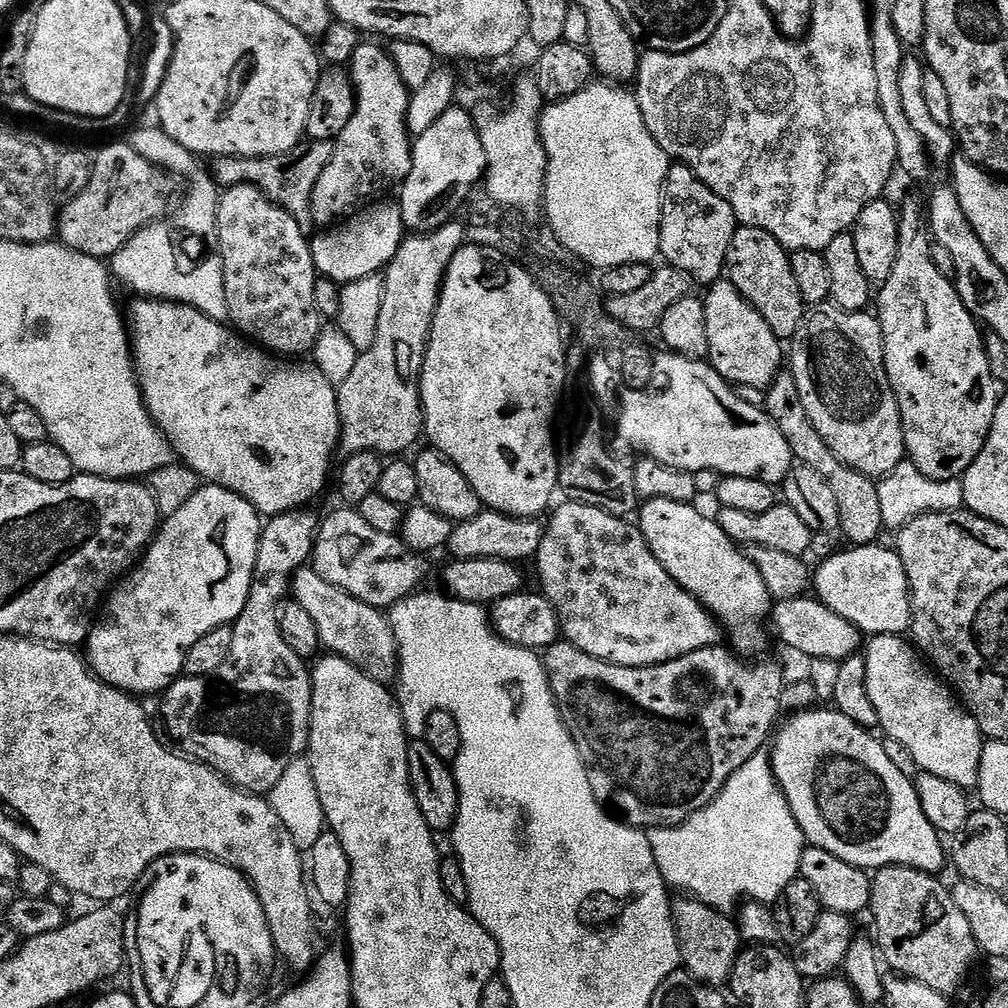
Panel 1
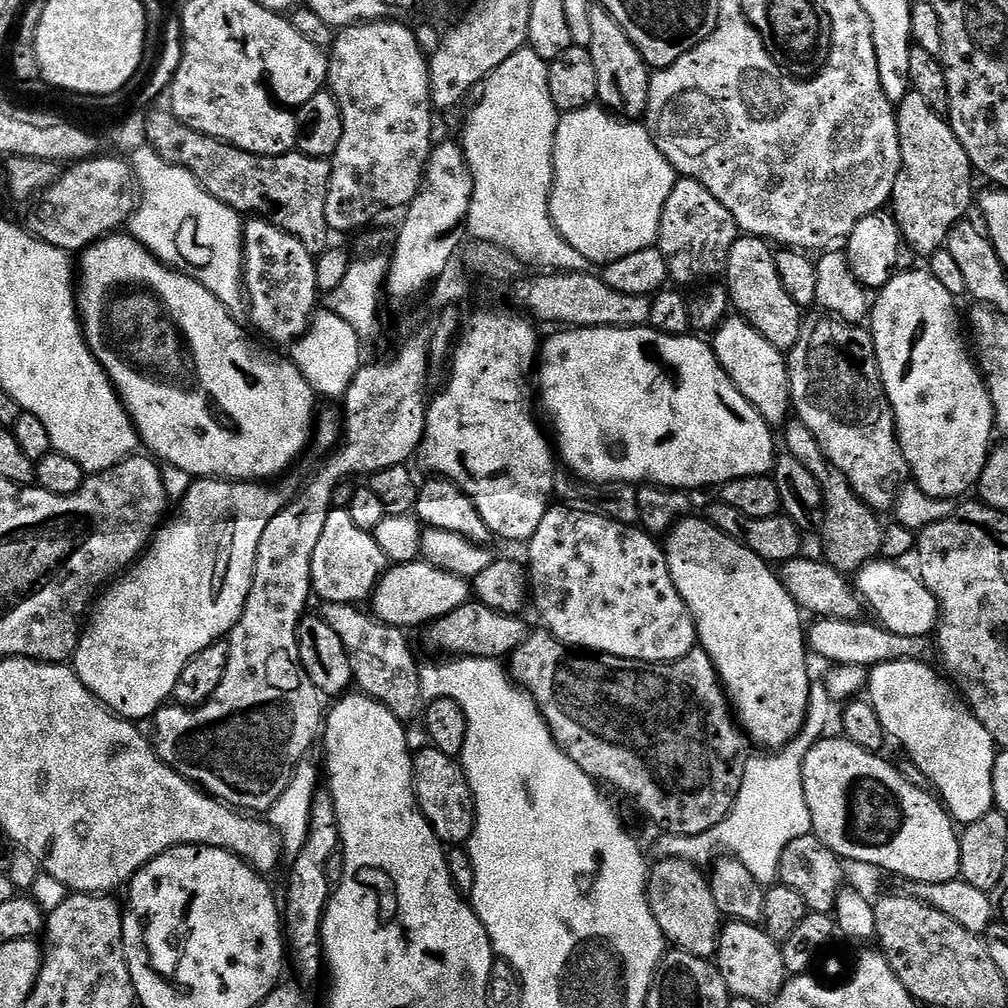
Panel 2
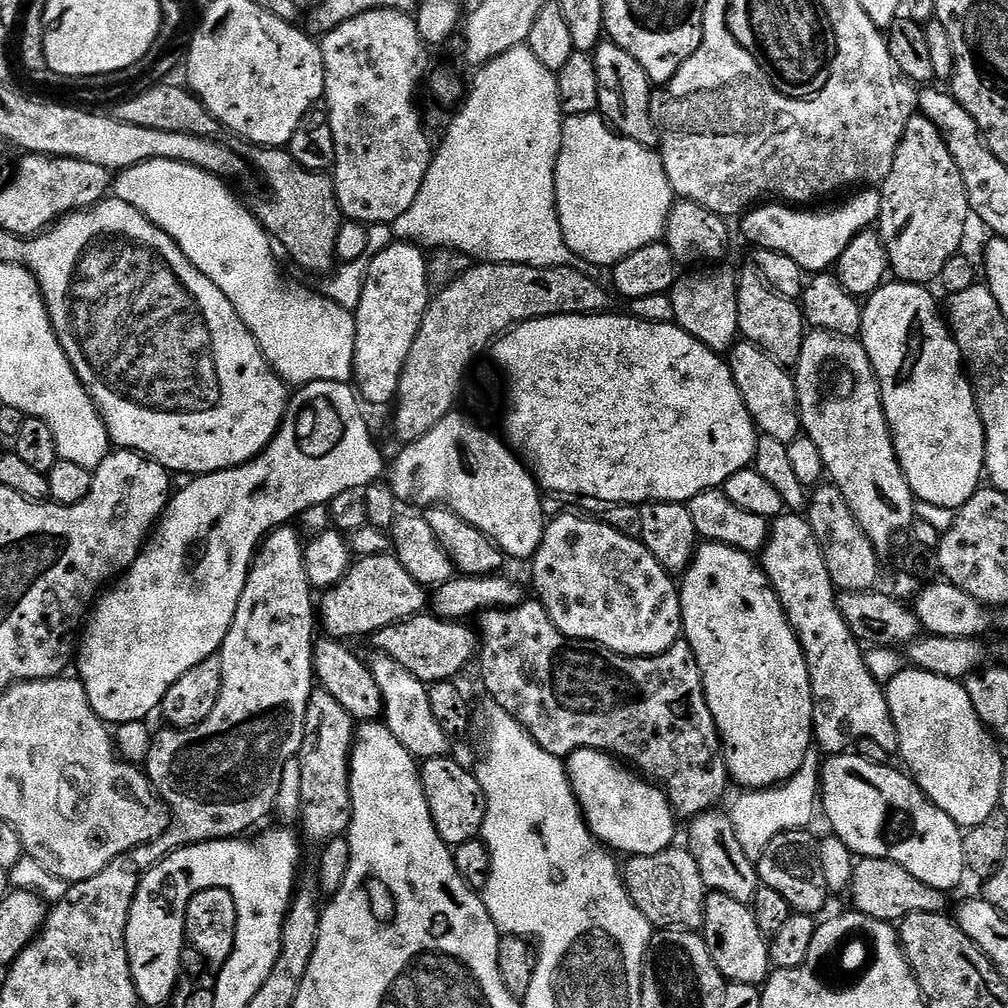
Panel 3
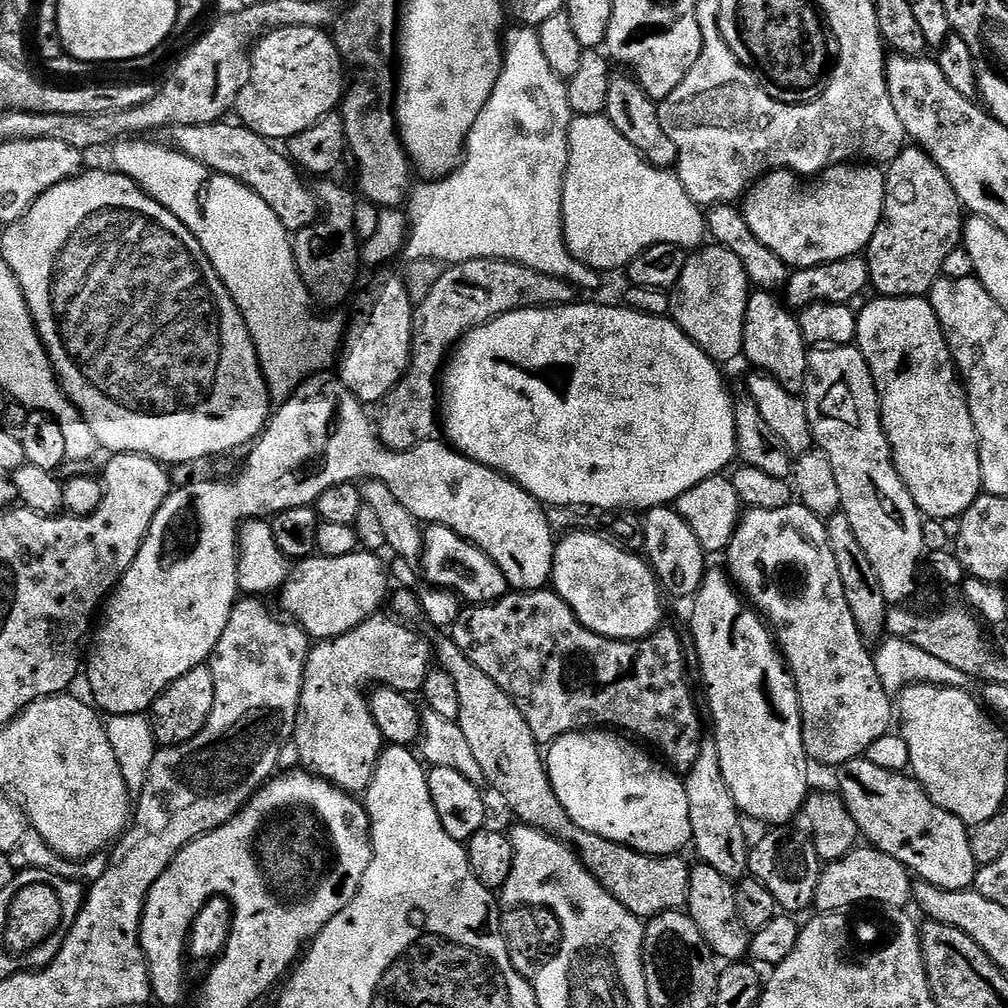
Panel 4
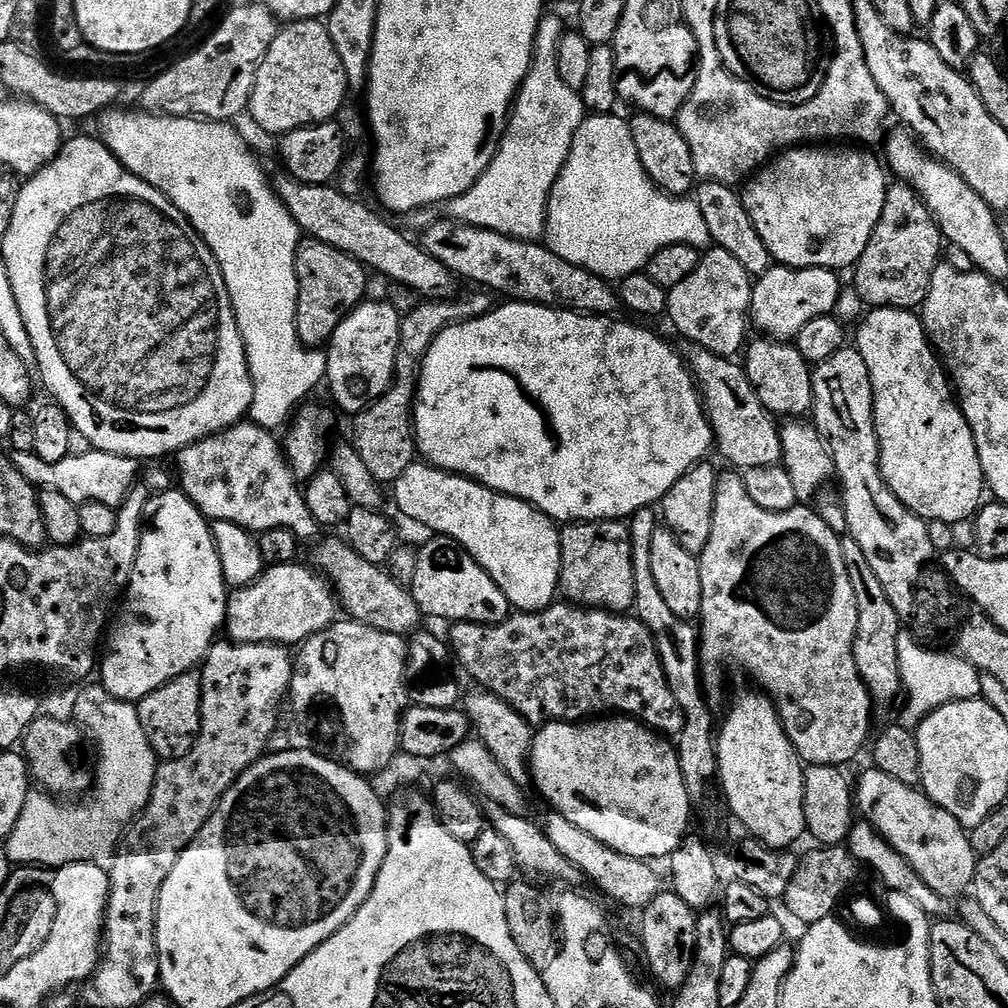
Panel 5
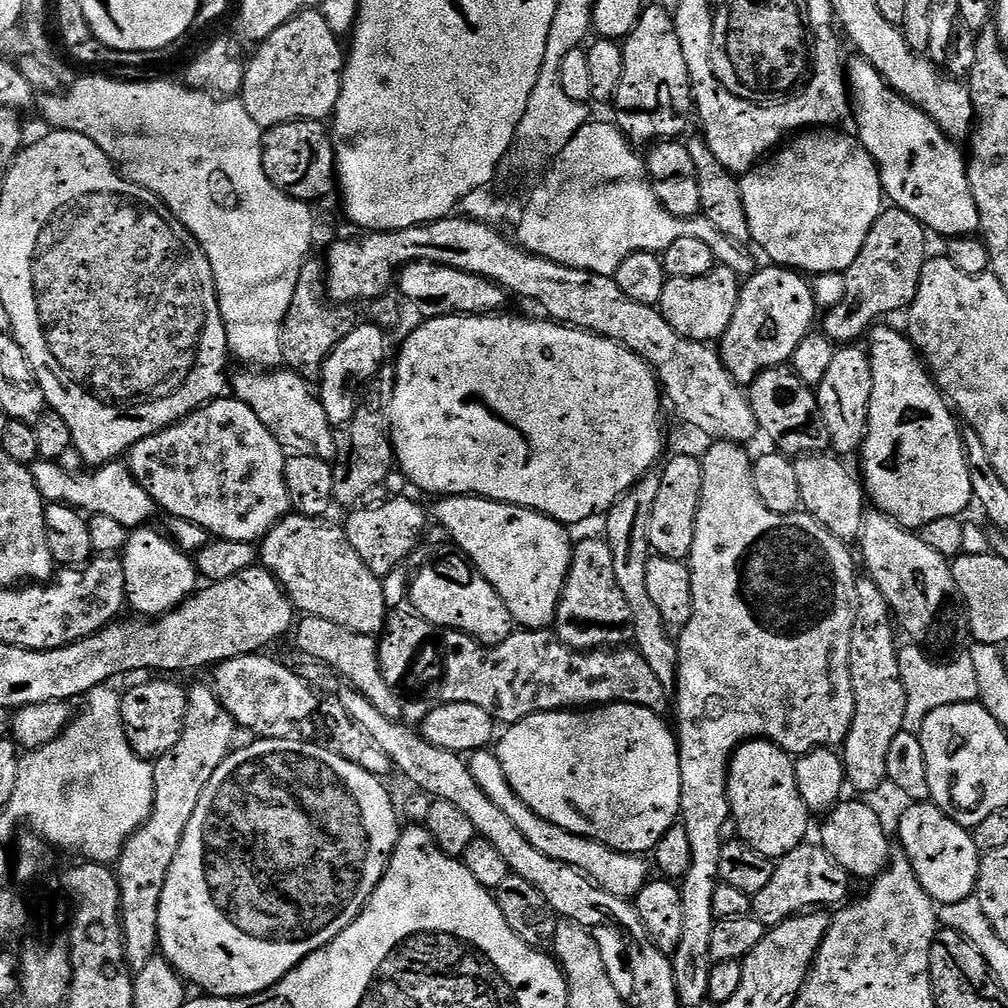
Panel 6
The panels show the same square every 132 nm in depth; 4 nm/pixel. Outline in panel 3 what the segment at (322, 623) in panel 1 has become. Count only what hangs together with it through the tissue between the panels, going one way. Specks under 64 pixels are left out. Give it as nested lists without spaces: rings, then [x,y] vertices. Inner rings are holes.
[[[376,654],[370,660],[370,667],[374,674],[374,682],[378,682],[378,690],[382,690],[382,702],[384,703],[383,723],[388,725],[390,734],[406,746],[411,756],[417,761],[423,762],[434,756],[449,755],[450,737],[442,726],[438,726],[438,718],[434,718],[434,710],[430,710],[430,698],[428,697],[429,685],[423,684],[402,662],[398,662],[393,656]]]

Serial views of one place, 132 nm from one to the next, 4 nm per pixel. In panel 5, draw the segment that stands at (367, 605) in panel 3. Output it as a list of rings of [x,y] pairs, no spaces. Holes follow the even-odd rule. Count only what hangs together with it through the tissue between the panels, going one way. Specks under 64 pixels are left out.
[[[300,563],[265,567],[256,580],[237,587],[229,595],[226,615],[229,641],[299,646],[334,623],[338,616],[338,597],[332,585],[307,563]]]

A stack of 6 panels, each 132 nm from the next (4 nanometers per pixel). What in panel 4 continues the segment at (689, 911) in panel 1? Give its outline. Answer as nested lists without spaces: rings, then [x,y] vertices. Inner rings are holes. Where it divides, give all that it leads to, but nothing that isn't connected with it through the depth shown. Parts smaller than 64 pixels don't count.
[[[440,634],[437,640],[434,640],[434,656],[438,661],[439,667],[450,674],[458,690],[458,718],[456,723],[459,724],[462,734],[466,734],[466,742],[478,761],[478,766],[482,769],[484,775],[483,783],[489,784],[498,795],[504,799],[504,804],[517,816],[521,825],[529,828],[536,828],[539,832],[546,833],[547,836],[555,836],[557,840],[563,841],[580,857],[580,864],[590,873],[595,880],[600,883],[602,890],[610,894],[630,914],[641,918],[651,918],[662,914],[663,912],[681,911],[688,903],[688,891],[690,890],[690,864],[689,861],[683,860],[683,855],[674,856],[647,856],[644,852],[636,852],[632,848],[627,848],[625,844],[610,842],[598,834],[590,834],[582,830],[568,816],[568,812],[558,802],[558,794],[554,794],[552,783],[548,777],[545,757],[542,755],[541,745],[537,744],[534,734],[530,734],[530,726],[526,726],[526,720],[522,718],[522,712],[518,706],[490,678],[487,674],[482,674],[462,650],[452,640],[451,635]]]

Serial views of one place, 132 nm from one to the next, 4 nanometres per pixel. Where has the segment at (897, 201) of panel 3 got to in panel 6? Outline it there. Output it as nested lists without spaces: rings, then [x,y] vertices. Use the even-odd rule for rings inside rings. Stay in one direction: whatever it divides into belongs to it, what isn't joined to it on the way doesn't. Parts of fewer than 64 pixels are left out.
[[[895,206],[885,207],[874,222],[866,242],[854,258],[846,273],[848,292],[838,306],[827,309],[822,316],[822,331],[837,346],[848,346],[860,335],[867,333],[883,316],[907,309],[918,294],[918,282],[922,278],[922,266],[929,259],[929,233],[906,210]]]

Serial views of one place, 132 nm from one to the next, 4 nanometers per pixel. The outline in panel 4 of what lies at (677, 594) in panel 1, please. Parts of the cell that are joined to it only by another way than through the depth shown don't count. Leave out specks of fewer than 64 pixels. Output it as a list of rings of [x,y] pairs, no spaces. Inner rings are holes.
[[[573,530],[556,540],[550,584],[560,595],[562,602],[570,606],[578,622],[582,622],[586,630],[599,636],[605,636],[611,640],[641,640],[651,636],[665,623],[663,622],[665,597],[662,595],[662,589],[655,574],[652,573],[652,565],[643,555],[628,552],[615,540],[608,539],[599,531]]]

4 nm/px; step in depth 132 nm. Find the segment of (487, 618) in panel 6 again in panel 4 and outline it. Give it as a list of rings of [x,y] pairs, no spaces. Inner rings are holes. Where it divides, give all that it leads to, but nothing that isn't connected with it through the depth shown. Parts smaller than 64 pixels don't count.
[[[430,524],[424,528],[424,553],[420,555],[418,568],[431,587],[450,590],[468,606],[492,604],[510,591],[506,574],[494,566],[481,548],[441,524]]]

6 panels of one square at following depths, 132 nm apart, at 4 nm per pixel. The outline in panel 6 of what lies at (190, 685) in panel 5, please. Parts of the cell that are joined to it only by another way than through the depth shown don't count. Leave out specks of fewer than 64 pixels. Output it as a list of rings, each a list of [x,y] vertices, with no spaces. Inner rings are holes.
[[[152,678],[145,684],[136,684],[120,697],[120,713],[126,730],[126,738],[130,746],[149,762],[155,762],[160,757],[170,754],[174,746],[178,746],[178,738],[182,738],[182,730],[186,726],[188,713],[187,687],[175,684],[172,678]]]

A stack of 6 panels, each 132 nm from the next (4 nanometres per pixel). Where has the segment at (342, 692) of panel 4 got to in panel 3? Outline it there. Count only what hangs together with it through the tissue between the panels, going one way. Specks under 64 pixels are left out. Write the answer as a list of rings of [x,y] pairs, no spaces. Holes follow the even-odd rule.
[[[435,614],[411,616],[408,620],[399,620],[397,624],[386,626],[374,634],[374,641],[381,653],[393,656],[410,674],[418,677],[423,684],[434,685],[439,680],[452,680],[467,666],[473,663],[478,652],[478,636],[468,629],[464,622],[442,620]],[[323,690],[313,691],[306,710],[306,726],[302,746],[298,753],[302,770],[302,794],[298,821],[304,827],[302,836],[317,846],[340,838],[347,833],[352,821],[352,795],[350,794],[350,763],[352,742],[357,725],[351,714],[338,706],[334,694]],[[308,839],[308,840],[307,840]]]

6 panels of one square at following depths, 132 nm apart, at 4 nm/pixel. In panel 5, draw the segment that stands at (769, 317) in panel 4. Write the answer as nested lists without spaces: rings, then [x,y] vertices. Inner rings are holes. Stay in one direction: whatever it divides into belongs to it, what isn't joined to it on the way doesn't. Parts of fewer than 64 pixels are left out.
[[[775,338],[756,339],[760,340],[753,339],[746,348],[746,371],[762,406],[776,418],[807,417],[812,411],[812,372],[806,358],[802,358],[795,343]]]

